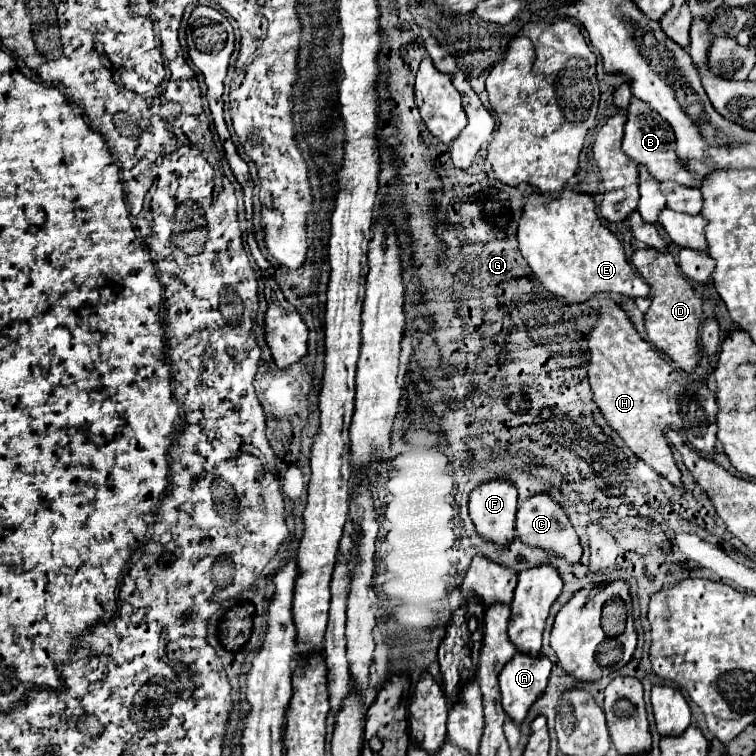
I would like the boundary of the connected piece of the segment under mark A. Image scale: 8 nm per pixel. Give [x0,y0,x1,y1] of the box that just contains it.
[499,652,551,724]

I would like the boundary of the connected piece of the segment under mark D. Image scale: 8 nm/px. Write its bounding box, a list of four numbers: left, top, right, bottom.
[631,248,703,372]

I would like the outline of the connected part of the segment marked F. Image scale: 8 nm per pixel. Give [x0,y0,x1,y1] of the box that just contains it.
[469,478,517,544]

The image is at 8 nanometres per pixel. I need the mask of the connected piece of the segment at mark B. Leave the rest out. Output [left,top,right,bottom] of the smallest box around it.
[623,98,701,186]

